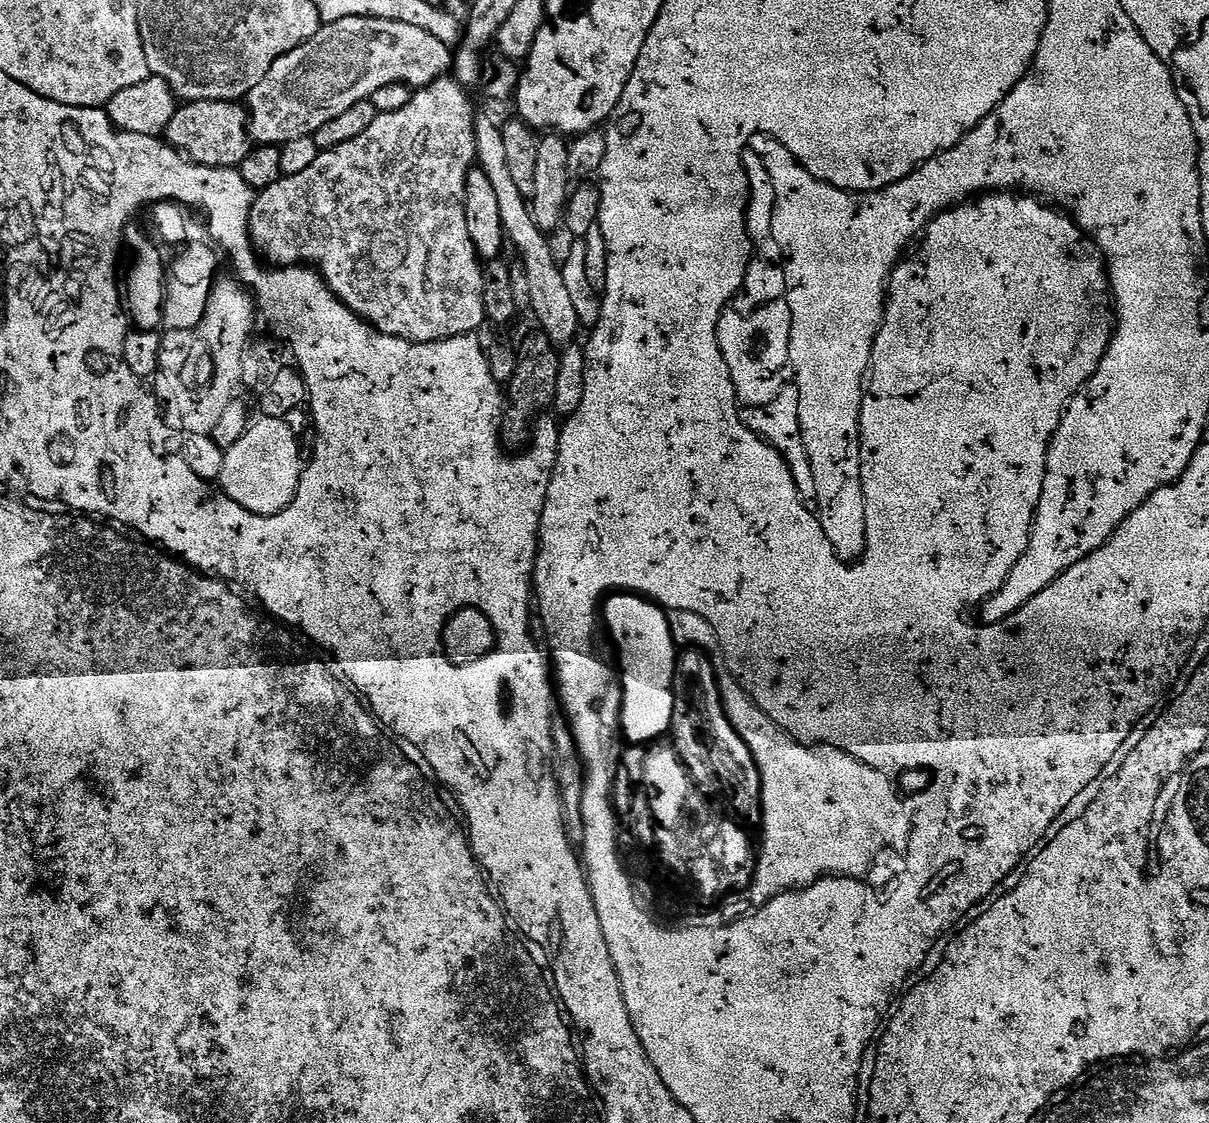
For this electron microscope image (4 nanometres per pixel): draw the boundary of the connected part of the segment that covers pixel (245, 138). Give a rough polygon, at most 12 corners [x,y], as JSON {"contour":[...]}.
{"contour":[[181,103],[166,140],[194,164],[239,169],[248,109]]}

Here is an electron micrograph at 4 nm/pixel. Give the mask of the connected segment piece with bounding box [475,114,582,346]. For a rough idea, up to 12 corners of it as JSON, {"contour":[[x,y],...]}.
{"contour":[[475,117],[479,167],[520,251],[528,304],[557,346],[582,327],[563,267],[532,217],[498,124]]}

